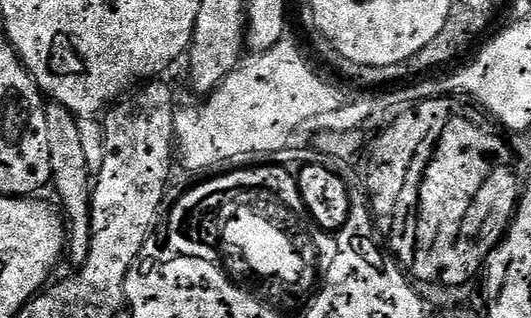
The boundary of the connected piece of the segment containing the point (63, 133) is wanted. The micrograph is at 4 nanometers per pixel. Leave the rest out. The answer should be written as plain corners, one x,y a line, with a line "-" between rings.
50,101
46,104
48,117
48,153
52,157
52,188
62,202
61,210
68,220
68,259
81,265
90,249
90,193
92,190
92,167
86,153
86,143
78,128
79,116
73,115
64,105

